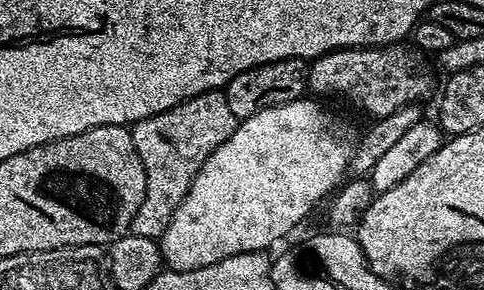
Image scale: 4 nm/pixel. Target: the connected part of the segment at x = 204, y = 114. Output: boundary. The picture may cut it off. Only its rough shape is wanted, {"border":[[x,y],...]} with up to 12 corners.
{"border":[[224,91],[132,125],[147,174],[132,235],[157,240],[239,121]]}

